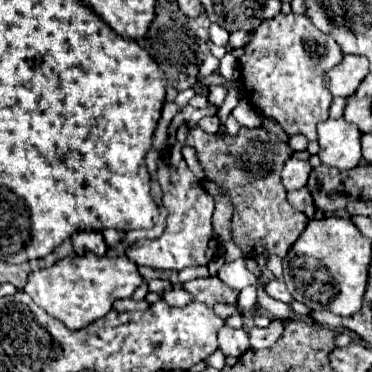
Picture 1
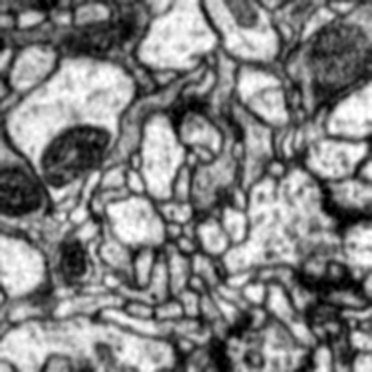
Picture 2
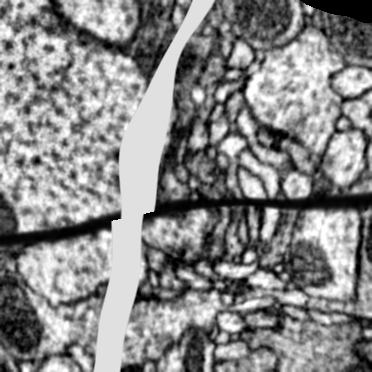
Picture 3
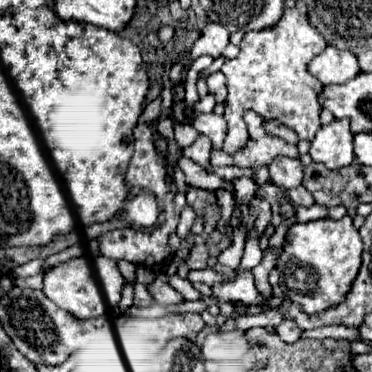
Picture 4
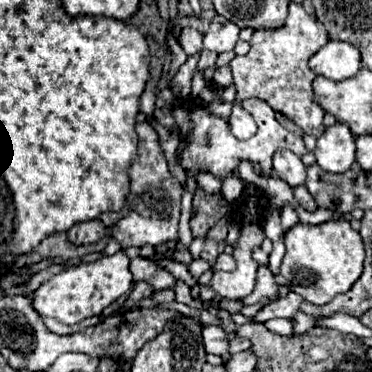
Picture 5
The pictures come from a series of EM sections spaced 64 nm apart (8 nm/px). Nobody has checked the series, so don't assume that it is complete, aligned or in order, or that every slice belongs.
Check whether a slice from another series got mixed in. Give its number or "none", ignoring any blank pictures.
2

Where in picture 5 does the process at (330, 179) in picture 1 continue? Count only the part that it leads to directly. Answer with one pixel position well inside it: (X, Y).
(355, 191)

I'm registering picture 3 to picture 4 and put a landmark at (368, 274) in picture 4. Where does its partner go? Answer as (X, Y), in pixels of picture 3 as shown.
(369, 255)

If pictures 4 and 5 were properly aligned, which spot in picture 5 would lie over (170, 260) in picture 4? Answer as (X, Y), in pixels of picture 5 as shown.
(179, 251)

